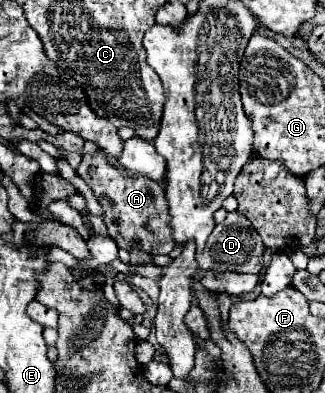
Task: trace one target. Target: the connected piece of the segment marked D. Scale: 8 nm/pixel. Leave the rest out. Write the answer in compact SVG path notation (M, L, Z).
M231 212L231 214L227 214L227 218L221 224L217 224L213 228L203 252L197 256L197 262L199 262L201 270L259 274L263 268L263 240L243 214Z

